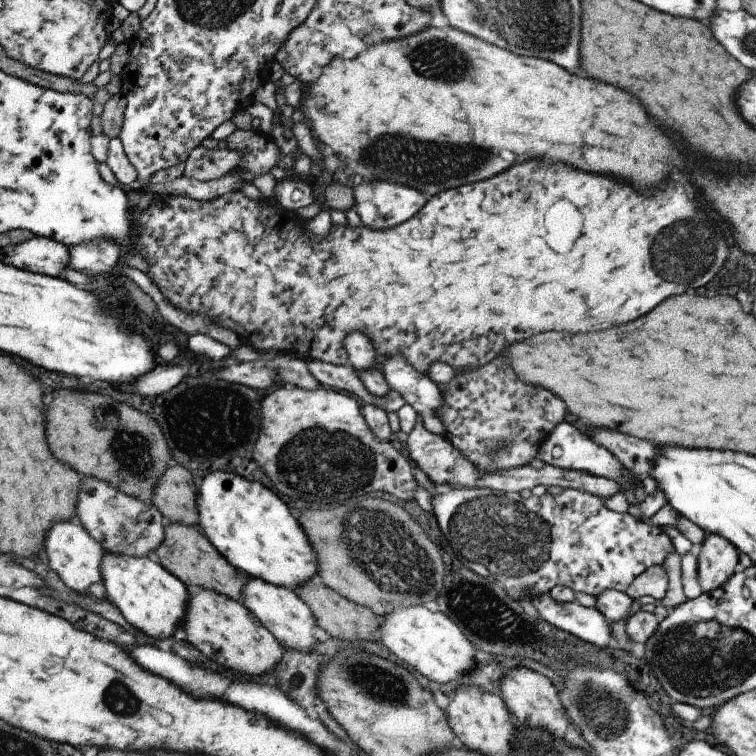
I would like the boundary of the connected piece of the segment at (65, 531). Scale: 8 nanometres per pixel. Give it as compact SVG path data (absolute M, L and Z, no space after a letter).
M60 520L54 524L46 538L46 554L41 560L48 562L48 566L54 570L60 581L64 582L70 590L78 592L80 596L92 596L90 586L92 584L102 584L102 574L100 574L100 564L105 551L103 547L92 539L92 536L77 522L72 520Z

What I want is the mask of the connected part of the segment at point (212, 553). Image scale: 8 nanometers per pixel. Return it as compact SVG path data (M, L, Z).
M167 522L164 526L164 541L154 550L156 556L160 558L161 566L170 574L178 576L179 580L189 589L206 588L214 590L231 600L240 601L242 598L242 588L248 582L249 577L245 573L239 572L216 548L210 543L210 540L201 532L198 527L187 526L180 522Z

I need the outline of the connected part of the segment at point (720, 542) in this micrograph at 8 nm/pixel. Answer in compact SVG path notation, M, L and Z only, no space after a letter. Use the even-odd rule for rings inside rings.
M707 534L696 553L698 580L703 593L711 593L726 584L735 574L739 555L736 548L720 534Z

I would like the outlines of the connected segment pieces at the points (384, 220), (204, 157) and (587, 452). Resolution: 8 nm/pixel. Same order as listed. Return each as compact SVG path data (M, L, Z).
M374 180L358 184L354 192L354 210L360 218L362 226L372 230L388 230L410 220L427 204L427 195L402 184L394 184L388 180Z
M200 144L188 156L183 176L198 181L216 180L236 171L240 162L242 154L238 150L209 150Z
M560 422L552 434L547 434L544 442L540 444L540 454L538 459L546 465L558 466L558 468L566 468L567 470L580 470L580 472L588 472L594 476L602 476L602 478L610 478L614 482L618 482L622 486L621 492L626 494L626 498L631 505L638 504L635 497L634 486L638 484L644 477L630 474L630 470L626 470L618 458L611 454L606 448L598 445L589 436L584 436L580 430L576 430L574 426L570 426L568 422Z

